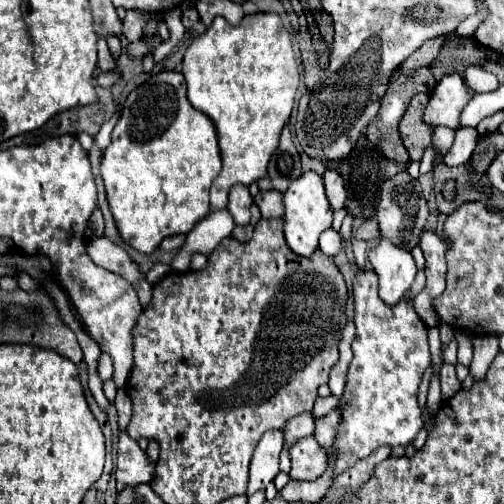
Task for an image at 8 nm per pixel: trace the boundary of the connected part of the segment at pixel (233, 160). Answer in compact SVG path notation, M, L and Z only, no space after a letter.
M276 13L246 15L236 27L216 17L206 33L196 37L186 49L182 75L190 103L216 125L222 171L212 183L210 207L220 211L226 209L228 191L236 183L250 185L264 177L268 161L278 147L280 131L290 117L300 75L288 31Z

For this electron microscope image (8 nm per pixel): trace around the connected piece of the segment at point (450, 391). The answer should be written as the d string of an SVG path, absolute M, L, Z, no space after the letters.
M443 362L440 370L440 384L442 398L449 399L461 390L461 382L456 376L455 366Z

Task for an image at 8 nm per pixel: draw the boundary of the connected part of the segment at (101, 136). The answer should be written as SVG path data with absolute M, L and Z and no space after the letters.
M114 115L110 121L106 121L104 125L102 125L102 129L100 129L100 133L96 135L96 139L94 139L94 143L96 143L96 147L100 149L100 151L104 151L108 145L110 145L110 133L112 133L112 129L114 129L114 125L116 125L116 121L118 121L118 115Z

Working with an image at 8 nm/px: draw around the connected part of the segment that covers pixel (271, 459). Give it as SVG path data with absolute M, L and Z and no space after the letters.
M266 431L266 435L256 445L254 457L250 461L250 483L248 495L264 489L278 475L278 457L282 451L282 431Z

